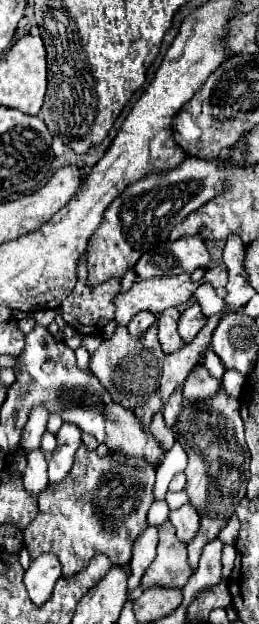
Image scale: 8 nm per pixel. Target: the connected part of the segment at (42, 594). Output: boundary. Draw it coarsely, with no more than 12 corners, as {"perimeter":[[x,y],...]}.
{"perimeter":[[56,555],[30,563],[24,585],[34,605],[48,601],[60,575]]}

